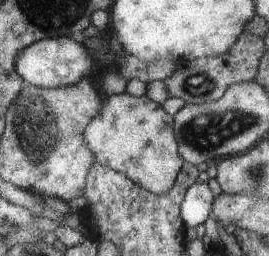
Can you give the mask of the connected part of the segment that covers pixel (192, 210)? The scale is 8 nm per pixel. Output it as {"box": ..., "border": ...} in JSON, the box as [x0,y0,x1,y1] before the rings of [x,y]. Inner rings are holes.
{"box":[179,182,213,228],"border":[[[195,182],[185,190],[183,202],[179,206],[179,218],[185,228],[193,228],[203,224],[209,218],[209,210],[213,204],[213,194],[205,182]]]}

